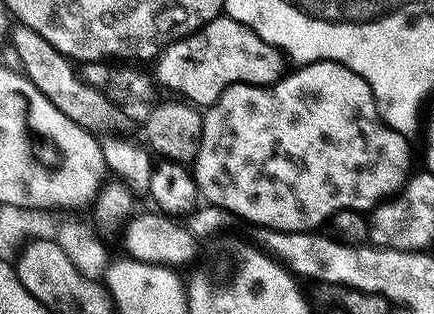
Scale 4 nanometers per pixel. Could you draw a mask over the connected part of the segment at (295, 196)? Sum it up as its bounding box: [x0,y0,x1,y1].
[192,60,412,232]

